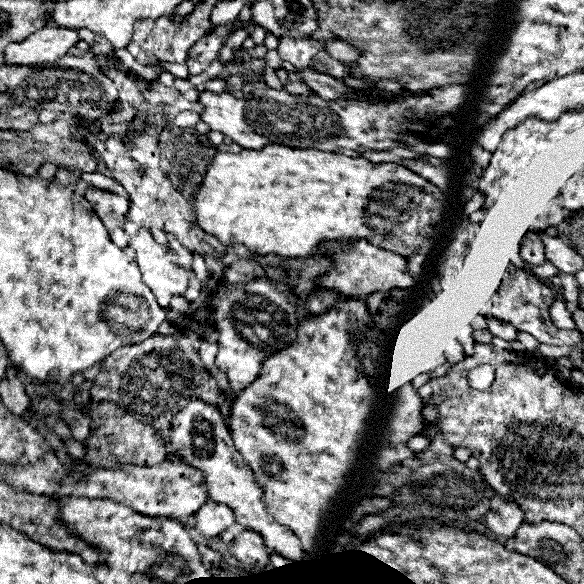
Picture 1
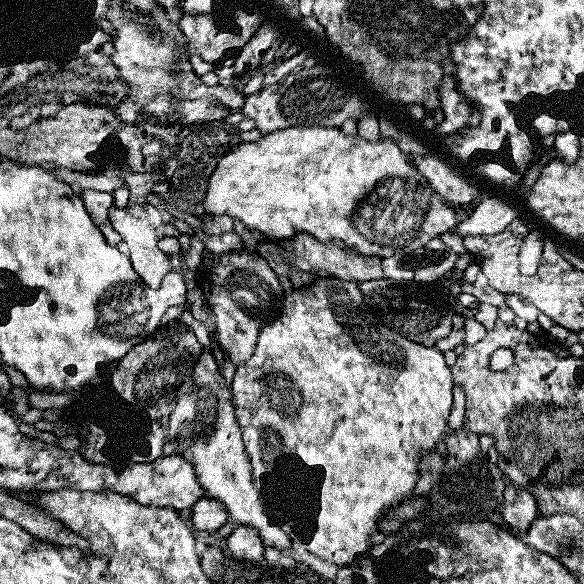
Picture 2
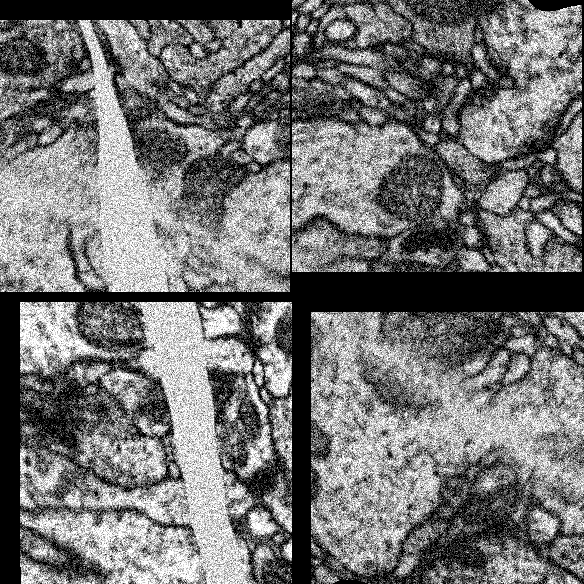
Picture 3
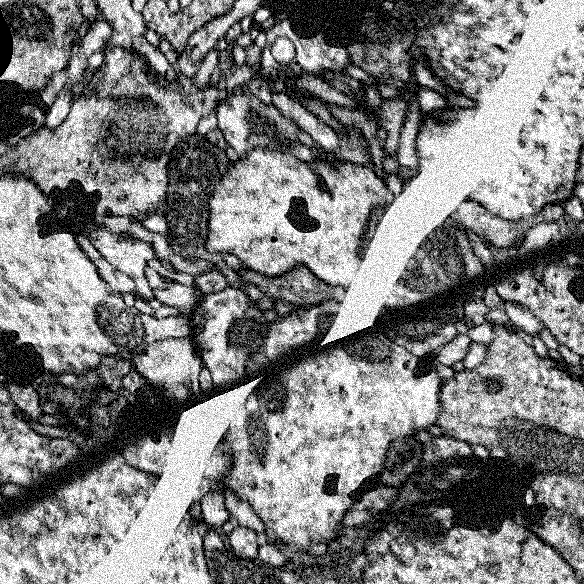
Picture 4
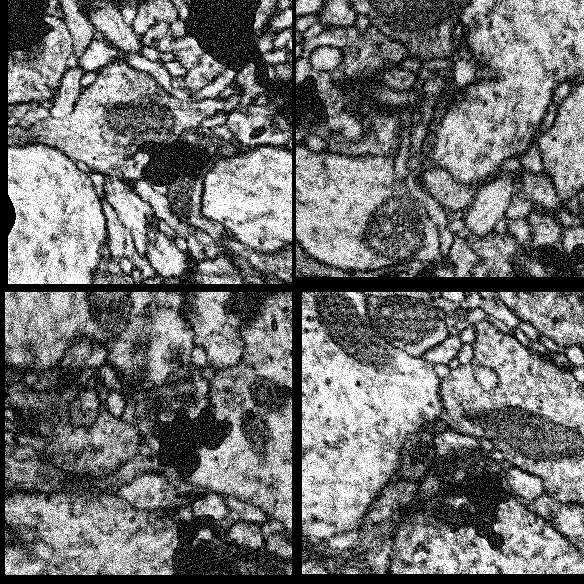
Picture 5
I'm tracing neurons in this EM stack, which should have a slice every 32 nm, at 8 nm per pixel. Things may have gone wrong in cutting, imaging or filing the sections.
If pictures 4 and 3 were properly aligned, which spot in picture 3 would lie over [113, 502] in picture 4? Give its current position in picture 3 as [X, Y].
[145, 562]

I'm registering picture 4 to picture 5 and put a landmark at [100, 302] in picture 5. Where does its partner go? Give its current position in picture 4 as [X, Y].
[114, 329]

